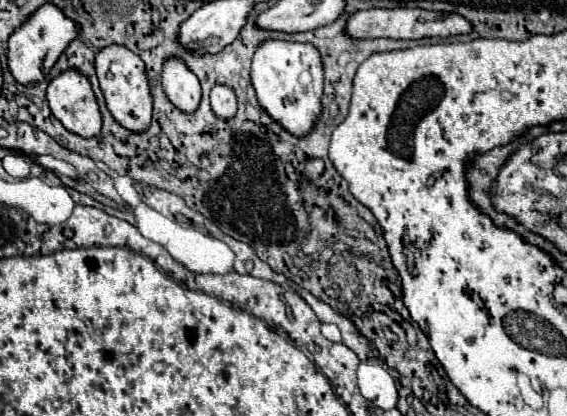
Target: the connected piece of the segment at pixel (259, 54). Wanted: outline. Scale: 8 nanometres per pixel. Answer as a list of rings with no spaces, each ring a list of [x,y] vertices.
[[[280,40],[262,42],[252,60],[252,86],[260,106],[274,122],[296,138],[310,134],[322,112],[322,62],[314,46]]]

